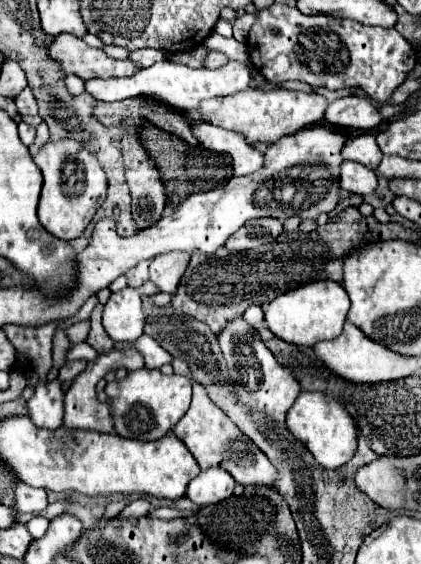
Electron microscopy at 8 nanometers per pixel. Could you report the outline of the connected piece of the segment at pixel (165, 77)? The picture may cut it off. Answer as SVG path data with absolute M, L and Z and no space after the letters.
M162 59L158 63L154 63L152 67L140 69L134 77L122 77L122 79L90 79L86 81L86 91L100 99L100 101L122 101L128 97L136 97L136 95L146 95L146 97L154 97L158 101L164 101L176 109L188 109L188 107L196 107L202 99L210 99L210 97L222 97L222 95L232 95L236 91L246 89L250 83L250 71L244 63L240 61L228 61L226 65L218 67L218 69L192 69L188 65L170 61L170 59Z

